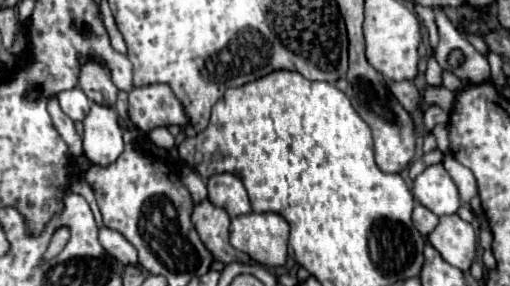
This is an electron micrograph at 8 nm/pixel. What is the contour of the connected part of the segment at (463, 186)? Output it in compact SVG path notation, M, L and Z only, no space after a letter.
M448 155L446 159L444 159L444 169L450 173L450 177L454 179L454 183L456 183L456 187L458 187L458 191L460 191L460 199L464 201L464 203L468 203L476 193L478 193L478 189L476 189L476 179L474 175L472 175L472 171L468 169L468 167L464 167L462 163L458 163L452 155Z

